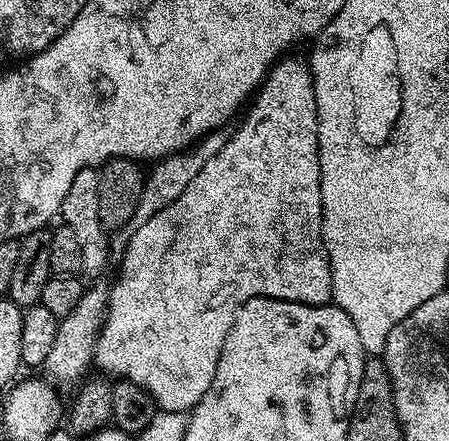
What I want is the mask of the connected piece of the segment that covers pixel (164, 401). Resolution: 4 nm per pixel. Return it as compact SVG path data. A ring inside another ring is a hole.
M282 57L273 63L270 71L265 76L264 82L261 83L256 91L255 97L252 99L251 105L244 111L243 117L240 119L241 127L237 131L229 134L227 144L223 144L223 148L219 148L219 152L215 156L211 156L211 160L207 160L207 164L203 164L203 168L196 174L195 180L191 180L191 184L187 184L187 188L183 188L183 196L176 198L171 204L167 204L167 208L163 208L159 212L155 212L155 216L151 216L147 221L140 223L136 227L137 231L128 237L126 246L121 258L121 271L117 274L117 283L112 283L109 291L109 307L105 313L105 323L101 326L101 331L97 337L95 347L95 366L101 370L100 373L105 376L114 374L112 377L117 380L134 382L139 384L139 388L143 388L153 397L154 403L160 409L169 410L173 415L180 415L180 410L184 412L192 411L194 406L199 404L199 400L203 400L203 396L207 392L207 388L211 388L211 380L215 380L215 368L219 364L219 356L223 352L223 344L227 340L227 332L231 332L231 324L233 323L233 315L237 313L244 302L252 298L278 298L284 302L298 302L299 304L307 304L308 306L324 306L332 299L333 289L331 288L331 264L327 256L327 248L323 240L323 232L321 231L321 173L319 172L319 140L317 139L317 109L315 108L315 88L313 87L313 73L309 70L308 65L304 61L301 62L297 58Z

